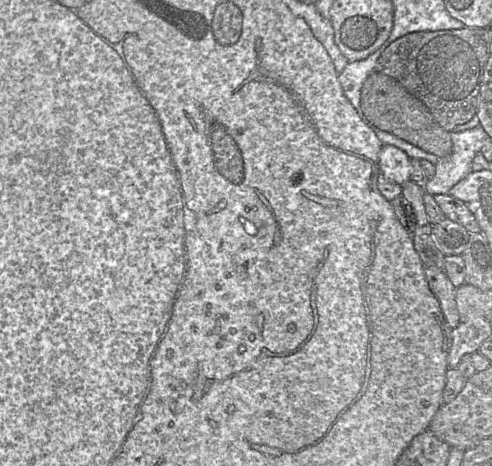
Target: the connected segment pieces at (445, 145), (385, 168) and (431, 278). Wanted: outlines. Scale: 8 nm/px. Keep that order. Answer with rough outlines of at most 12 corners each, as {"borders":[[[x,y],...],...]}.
{"borders":[[[373,72],[361,89],[367,118],[439,158],[450,132],[421,100]],[[383,144],[379,173],[396,184],[411,180],[409,156]],[[423,267],[450,328],[459,324],[456,287],[443,269]]]}

